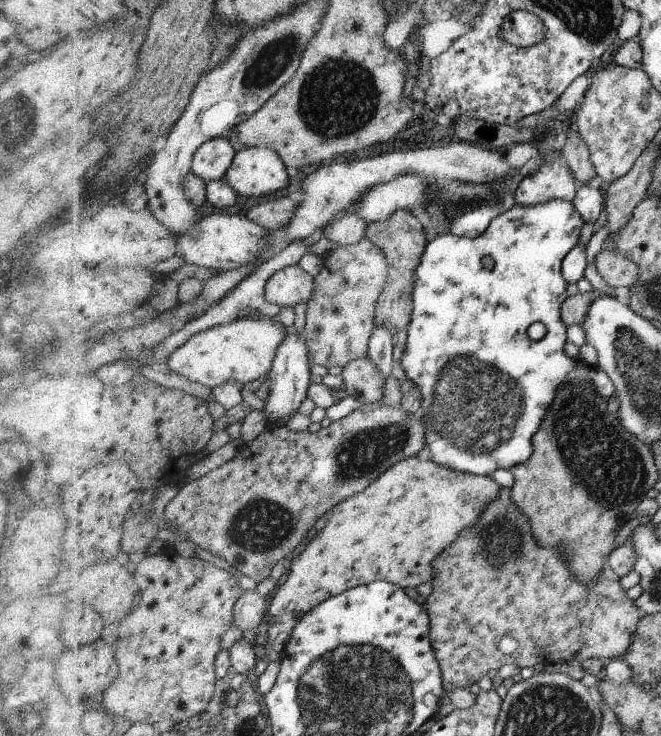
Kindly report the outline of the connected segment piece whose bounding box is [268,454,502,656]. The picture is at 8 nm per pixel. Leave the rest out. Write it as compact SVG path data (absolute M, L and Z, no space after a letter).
M425 455L410 456L402 462L394 464L386 474L378 476L362 492L362 496L354 496L354 500L346 500L342 508L336 508L330 514L328 524L324 526L318 536L310 541L310 546L304 554L298 556L292 566L292 571L287 582L270 599L269 620L272 622L272 637L269 644L275 652L284 655L288 650L293 631L298 624L310 614L318 604L347 592L348 590L368 585L378 580L384 580L391 584L398 584L399 588L416 588L424 582L434 579L434 558L438 558L454 540L458 540L458 534L470 526L474 526L486 506L498 498L498 492L502 492L502 486L498 485L491 476L469 474L450 470L448 466L432 462L432 458Z

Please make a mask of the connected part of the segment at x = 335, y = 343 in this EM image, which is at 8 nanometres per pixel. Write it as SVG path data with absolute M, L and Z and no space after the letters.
M367 237L351 246L339 246L323 260L322 270L316 280L316 294L309 302L307 310L306 335L313 362L328 369L339 366L346 367L352 360L368 356L369 341L376 327L377 301L389 279L389 262L384 250L374 245Z

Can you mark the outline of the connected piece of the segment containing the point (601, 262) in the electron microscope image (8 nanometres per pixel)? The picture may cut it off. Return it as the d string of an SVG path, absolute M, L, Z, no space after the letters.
M602 250L594 258L594 266L602 279L612 287L632 288L638 278L638 266L616 251Z

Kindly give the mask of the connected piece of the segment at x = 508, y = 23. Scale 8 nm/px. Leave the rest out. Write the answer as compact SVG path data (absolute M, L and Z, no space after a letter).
M516 10L502 20L499 37L518 48L530 48L546 38L548 28L540 16L528 10Z

